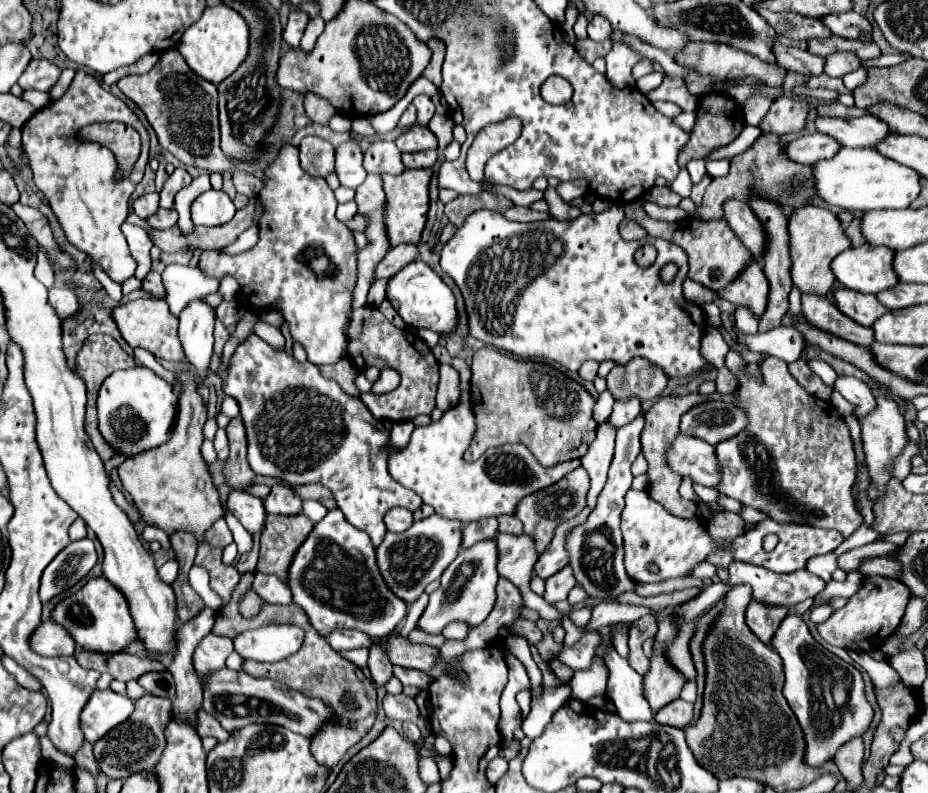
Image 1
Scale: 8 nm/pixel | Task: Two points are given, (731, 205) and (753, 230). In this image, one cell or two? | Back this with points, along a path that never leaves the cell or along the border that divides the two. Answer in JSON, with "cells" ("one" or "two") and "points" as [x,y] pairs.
{"cells":"one","points":[[740,223]]}

